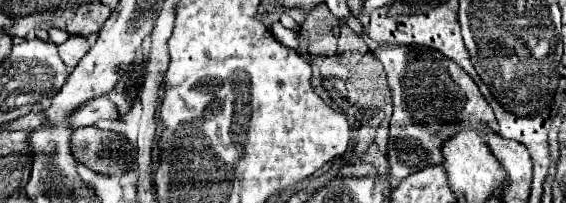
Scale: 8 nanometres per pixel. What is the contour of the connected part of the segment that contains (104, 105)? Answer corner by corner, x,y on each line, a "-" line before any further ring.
107,96
87,102
85,106
81,106
69,118
69,122
71,122
73,128
87,126
87,124
97,124
99,120
117,120
117,122
123,122
123,114
119,112
119,108

